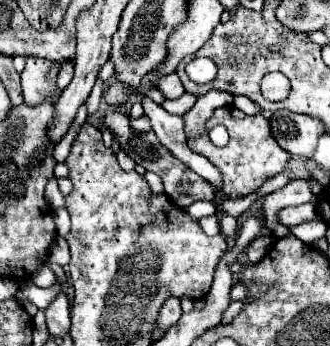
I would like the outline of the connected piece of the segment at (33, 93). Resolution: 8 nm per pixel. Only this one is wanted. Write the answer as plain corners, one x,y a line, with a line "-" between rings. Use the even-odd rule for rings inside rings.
26,58
26,68
22,72
22,94
24,102
30,106
42,104
42,100
50,100
54,96
54,102
60,98
60,88
56,86
56,74
58,64
44,60
44,58

